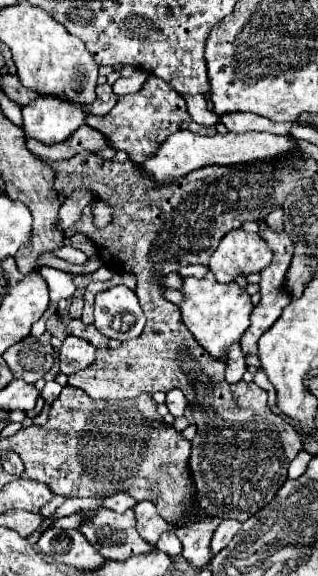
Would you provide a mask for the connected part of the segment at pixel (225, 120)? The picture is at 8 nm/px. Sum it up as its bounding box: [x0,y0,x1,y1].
[218,112,292,136]

